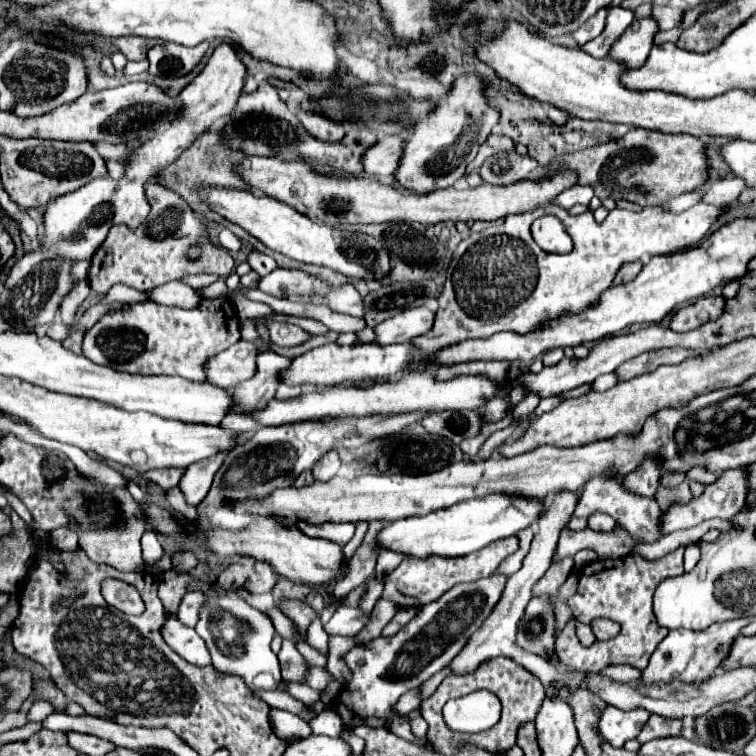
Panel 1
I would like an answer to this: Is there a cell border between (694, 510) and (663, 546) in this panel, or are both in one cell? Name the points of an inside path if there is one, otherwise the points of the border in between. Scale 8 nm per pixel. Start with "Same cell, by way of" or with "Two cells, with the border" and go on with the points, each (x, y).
Two cells, with the border (661, 537), (664, 537), (674, 531), (693, 528), (695, 526), (698, 526), (699, 524), (702, 524), (702, 522), (710, 520), (712, 518), (729, 519)

